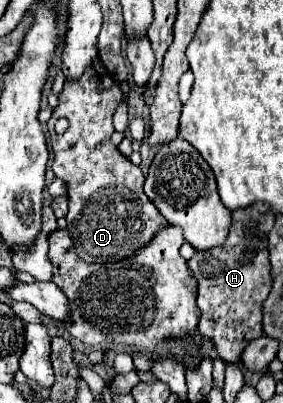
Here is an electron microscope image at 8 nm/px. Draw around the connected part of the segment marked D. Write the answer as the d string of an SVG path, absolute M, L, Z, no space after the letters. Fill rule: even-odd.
M86 69L78 83L64 85L60 105L48 121L48 133L54 149L52 171L68 185L68 231L78 257L86 263L128 259L146 247L146 243L150 243L150 239L168 225L142 189L144 175L140 167L132 165L130 159L126 159L110 141L110 135L115 131L112 115L124 99L126 97L120 85L118 93L110 93L108 99L104 93L98 93L98 73L94 69ZM60 117L70 121L68 131L62 135L54 131L54 123Z

